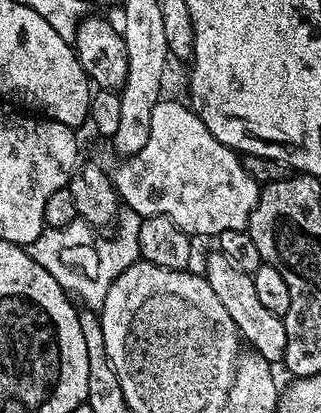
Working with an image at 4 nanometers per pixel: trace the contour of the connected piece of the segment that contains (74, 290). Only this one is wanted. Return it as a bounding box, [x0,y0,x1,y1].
[31,209,141,309]

